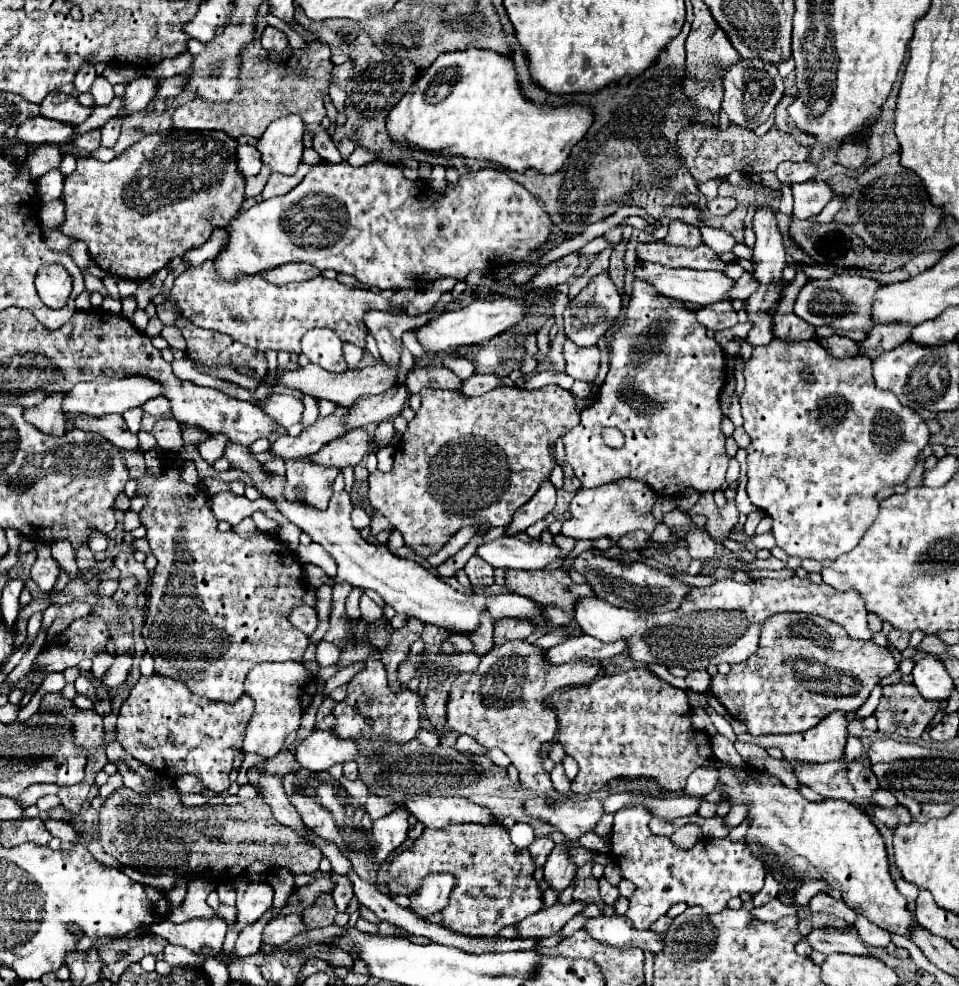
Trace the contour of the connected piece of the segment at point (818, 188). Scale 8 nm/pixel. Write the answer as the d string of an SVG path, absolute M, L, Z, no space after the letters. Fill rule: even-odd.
M800 182L792 184L794 194L794 218L812 218L822 212L822 208L836 196L828 182Z

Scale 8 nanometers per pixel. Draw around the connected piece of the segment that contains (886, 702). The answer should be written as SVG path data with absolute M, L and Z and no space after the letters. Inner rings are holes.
M898 682L884 686L874 716L878 718L878 730L882 734L920 738L938 710L940 702L924 700L914 684Z

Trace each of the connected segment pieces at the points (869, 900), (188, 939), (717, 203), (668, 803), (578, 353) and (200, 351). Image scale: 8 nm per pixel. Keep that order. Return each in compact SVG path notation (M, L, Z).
M722 764L720 782L728 786L724 792L734 804L750 804L748 818L752 820L746 842L762 856L766 870L784 884L796 888L802 878L826 880L830 888L842 892L842 900L856 912L866 916L876 926L908 936L908 926L914 916L906 910L906 898L896 890L888 872L888 854L882 836L870 816L846 800L810 802L798 790L790 790L780 780L748 776L748 786L740 788L730 764Z
M222 916L194 918L184 924L164 920L164 924L156 924L152 932L166 938L170 944L184 946L192 952L202 952L202 948L208 946L212 954L218 954L222 952L222 942L226 936L226 920Z
M716 198L712 202L708 202L708 210L714 216L722 216L722 214L730 214L736 208L736 200L734 198Z
M674 794L674 796L662 796L656 800L654 814L664 820L674 820L678 816L690 816L696 814L698 806L702 804L702 796L688 796L688 794Z
M566 340L564 358L566 358L566 374L570 374L574 380L592 382L600 364L600 348L598 346L582 348L576 346L572 340Z
M178 314L178 318L176 318L176 326L182 330L182 336L188 344L186 352L192 360L196 360L204 366L226 364L232 368L250 364L250 368L254 368L254 372L266 372L266 366L268 366L266 356L260 354L260 358L248 358L244 354L246 348L240 342L230 340L230 336L218 334L214 330L202 330L202 328L190 324L190 320L186 320L182 314Z

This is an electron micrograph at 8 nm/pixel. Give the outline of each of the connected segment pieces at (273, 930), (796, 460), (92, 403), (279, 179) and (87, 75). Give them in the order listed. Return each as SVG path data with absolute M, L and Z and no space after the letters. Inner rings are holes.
M290 914L290 916L276 916L264 926L262 934L262 944L274 944L282 946L288 938L292 938L298 932L308 930L300 918L300 914Z
M774 338L770 344L766 346L756 346L752 356L746 360L744 364L744 392L740 396L740 404L742 404L742 418L744 418L744 430L750 436L750 446L748 446L748 486L746 492L752 500L754 506L758 506L760 510L764 510L768 516L772 516L774 526L774 538L776 544L788 552L788 556L798 556L798 558L812 558L812 560L836 560L838 556L850 552L858 540L864 536L866 528L870 528L870 524L876 520L878 516L878 500L876 500L876 492L886 488L886 486L894 486L894 484L902 484L908 474L912 472L920 450L928 444L928 428L924 424L924 420L910 408L904 408L898 398L894 396L894 392L888 390L878 390L874 386L874 378L872 378L872 360L866 356L850 356L850 358L834 358L826 352L826 348L818 342L818 340L800 340L800 342L786 342L780 338ZM804 368L808 368L808 372L812 374L812 380L804 378Z
M98 376L92 382L78 382L66 396L62 410L66 420L70 422L74 414L88 414L88 416L104 416L104 414L122 414L128 408L134 406L144 406L148 400L160 396L164 392L164 386L150 376L124 376L124 378L108 378L108 376Z
M302 162L298 166L296 174L292 174L292 176L282 176L278 172L272 172L270 178L268 178L268 182L266 182L266 186L264 186L262 196L264 198L274 198L274 196L288 194L294 186L298 186L298 182L308 174L308 170L310 170L310 166Z
M90 62L82 64L78 74L76 74L76 80L74 80L74 86L78 92L88 92L90 90L90 84L94 82L94 76L96 76L96 70Z

